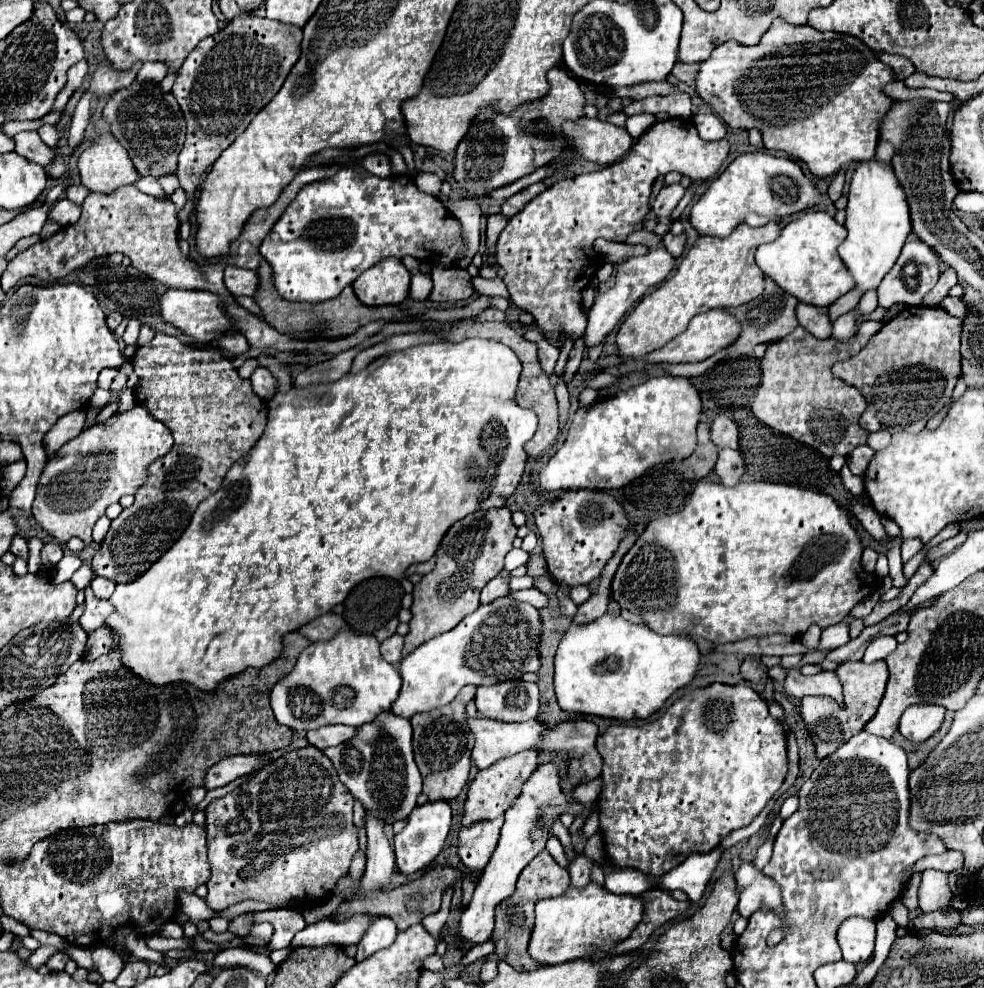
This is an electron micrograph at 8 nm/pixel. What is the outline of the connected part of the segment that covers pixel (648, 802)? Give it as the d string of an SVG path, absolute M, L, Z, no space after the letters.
M711 684L707 688L697 688L685 694L681 700L673 702L673 706L659 720L647 726L609 726L597 738L597 750L603 758L603 772L601 772L603 790L597 800L597 812L599 812L599 830L605 844L605 860L617 868L633 868L643 872L653 884L657 884L661 876L665 876L671 868L679 866L693 852L711 852L727 834L731 834L741 826L747 826L767 806L771 796L781 788L787 774L787 738L783 724L779 720L773 720L773 716L767 710L767 702L753 688L745 684L735 684L735 686Z

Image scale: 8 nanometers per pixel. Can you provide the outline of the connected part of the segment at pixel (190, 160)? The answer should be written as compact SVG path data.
M251 12L233 18L231 24L219 30L215 36L201 40L201 44L187 56L187 60L183 62L177 74L177 80L171 92L179 100L179 106L183 108L183 116L187 122L187 140L179 154L177 178L189 200L197 194L207 168L249 126L255 114L263 106L267 106L271 98L281 90L289 70L295 66L299 56L301 56L301 28L275 22L275 20L267 20L267 18L259 18Z

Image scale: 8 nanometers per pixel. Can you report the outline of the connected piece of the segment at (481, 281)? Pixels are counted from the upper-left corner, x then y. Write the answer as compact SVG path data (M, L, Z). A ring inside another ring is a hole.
M475 276L471 282L473 282L473 288L475 288L479 294L485 294L485 296L501 296L501 298L510 297L503 279L499 277L485 280L485 278L481 278L481 276Z

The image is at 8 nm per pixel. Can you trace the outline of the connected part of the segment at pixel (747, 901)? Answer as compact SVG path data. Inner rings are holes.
M751 862L741 864L741 868L735 872L735 882L739 888L737 910L743 918L749 918L761 906L783 912L779 884L775 884L775 880L771 880L771 878L763 876L759 870L755 870L755 866Z

